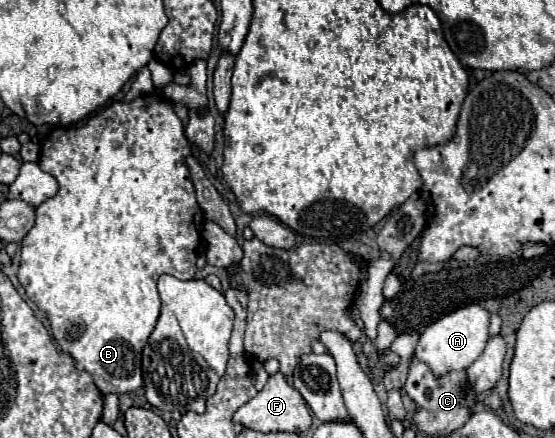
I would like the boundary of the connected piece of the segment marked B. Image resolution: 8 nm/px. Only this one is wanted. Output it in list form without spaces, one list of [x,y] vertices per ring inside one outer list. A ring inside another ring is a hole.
[[[147,94],[147,96],[135,98],[131,102],[115,102],[107,108],[103,108],[97,116],[89,118],[89,122],[83,124],[81,128],[57,128],[49,134],[49,138],[45,140],[45,144],[41,148],[39,166],[41,166],[41,170],[45,170],[47,174],[51,174],[57,180],[59,192],[35,208],[35,226],[27,232],[27,236],[21,242],[19,282],[25,288],[27,298],[33,300],[37,304],[37,308],[47,314],[55,342],[61,346],[63,352],[69,352],[73,356],[75,366],[79,370],[85,370],[93,376],[97,388],[103,394],[131,392],[143,384],[143,380],[141,380],[141,350],[143,350],[149,334],[153,332],[157,318],[159,318],[159,310],[161,310],[161,302],[157,302],[159,300],[157,278],[161,274],[171,274],[179,280],[191,280],[197,272],[195,260],[197,260],[197,250],[201,244],[205,216],[195,200],[193,180],[189,174],[189,166],[185,162],[187,156],[191,156],[191,146],[189,146],[189,140],[185,138],[183,124],[179,120],[179,116],[175,114],[173,104],[159,94]]]

